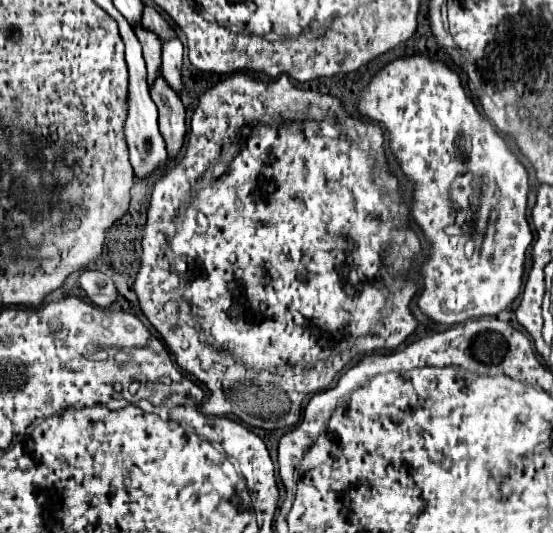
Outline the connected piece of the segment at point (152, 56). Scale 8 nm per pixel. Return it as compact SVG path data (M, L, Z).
M136 25L136 37L142 43L142 51L144 51L144 59L146 59L146 67L148 67L148 85L152 87L152 83L156 81L156 77L160 75L160 55L162 55L162 43L160 39L156 39L156 35L152 35L150 31L144 31L144 27Z

